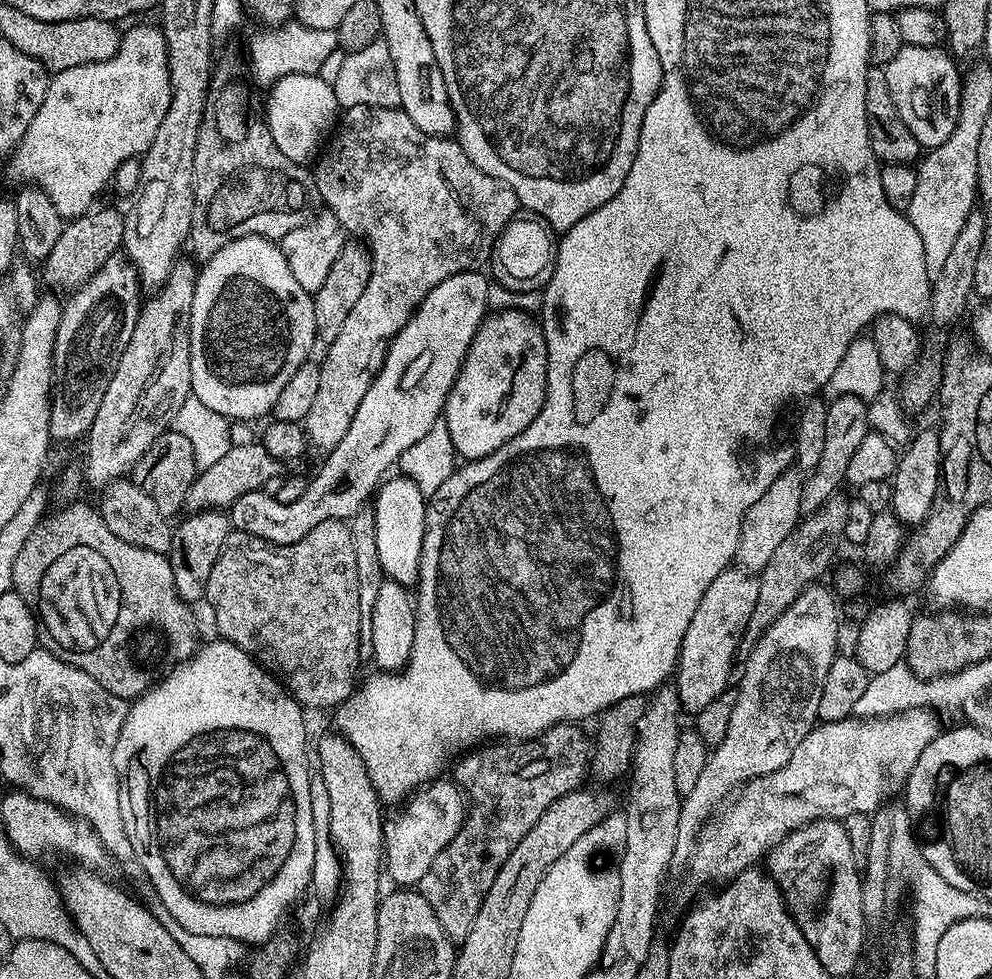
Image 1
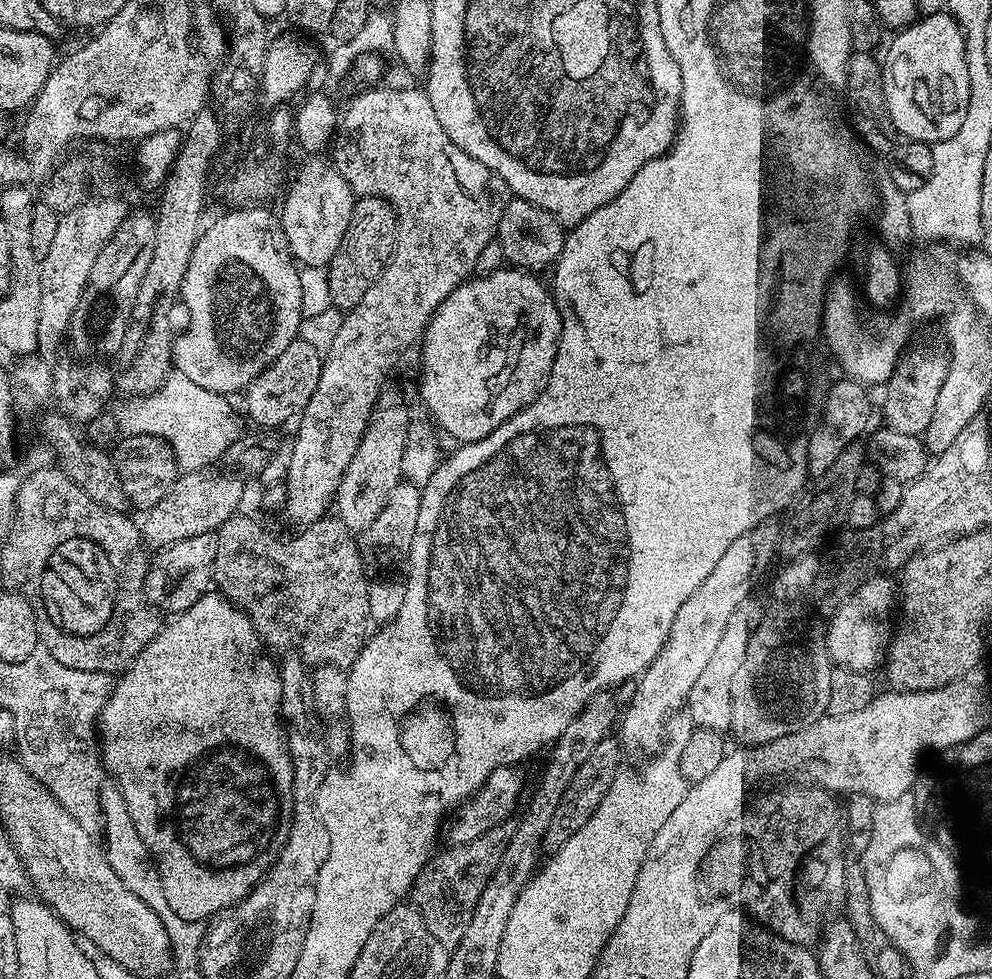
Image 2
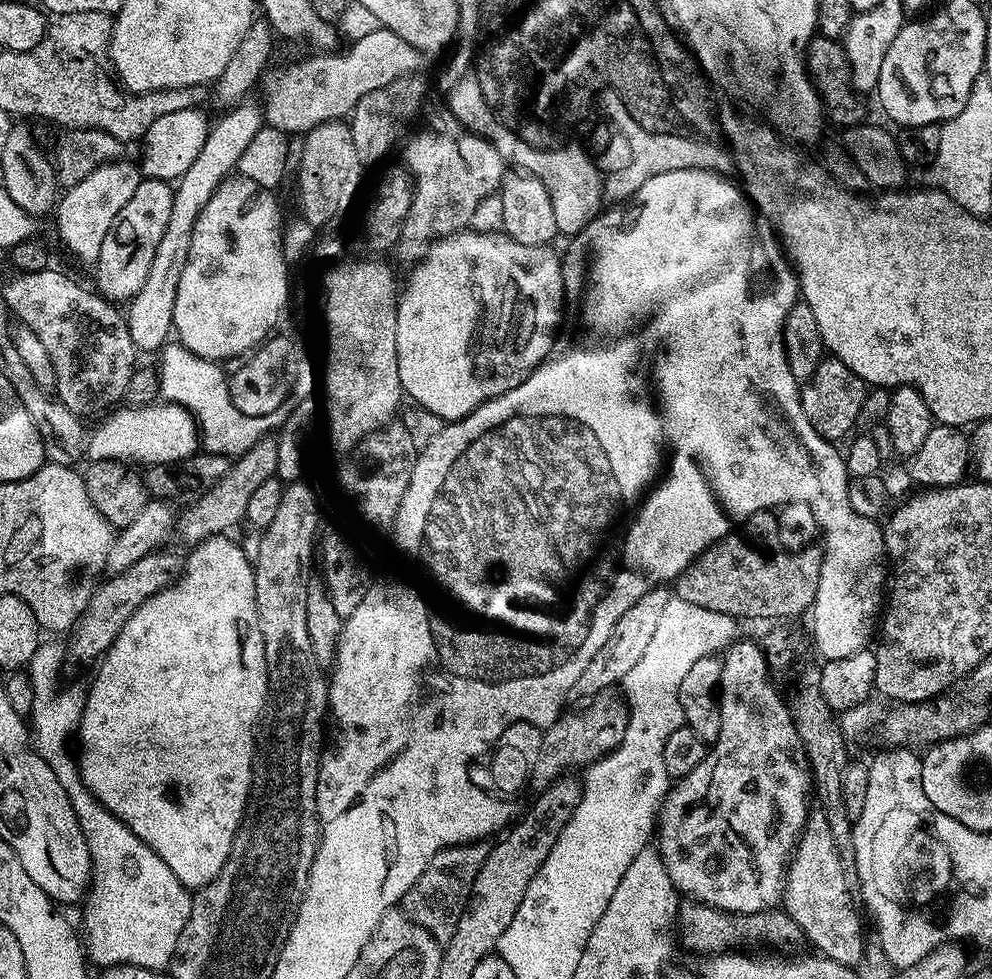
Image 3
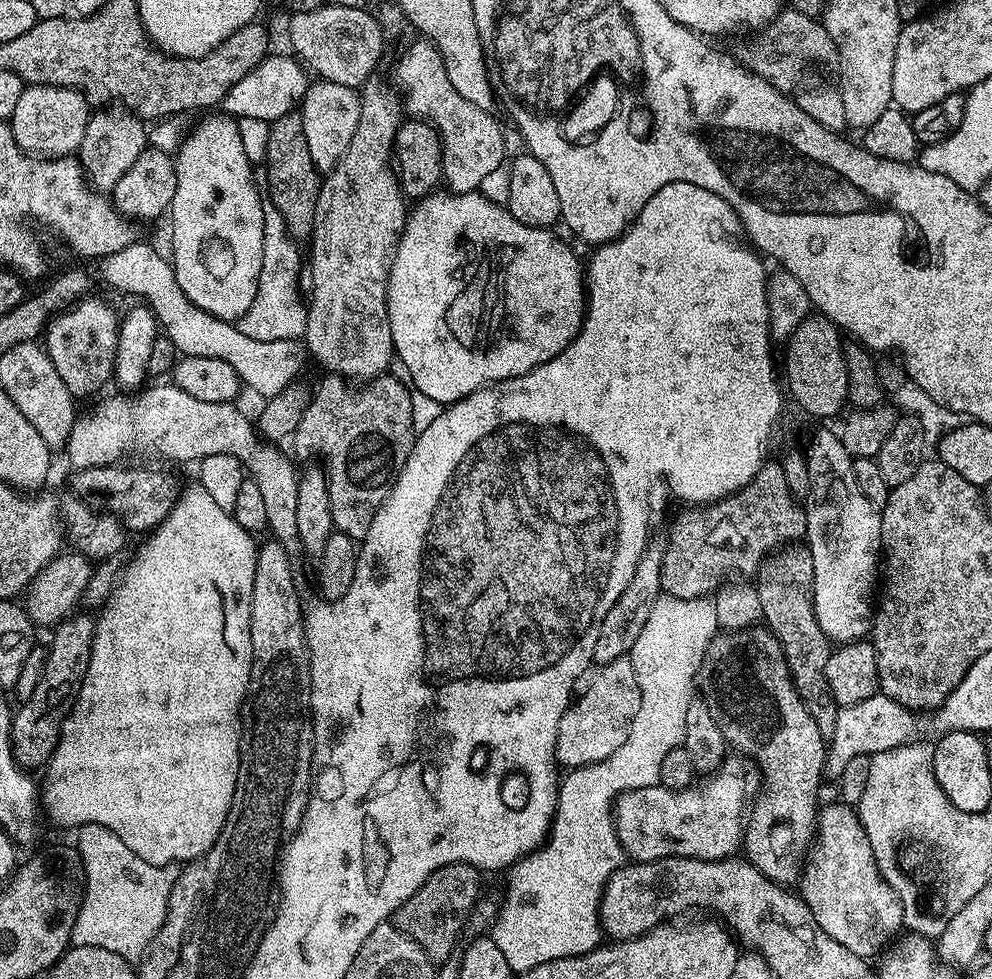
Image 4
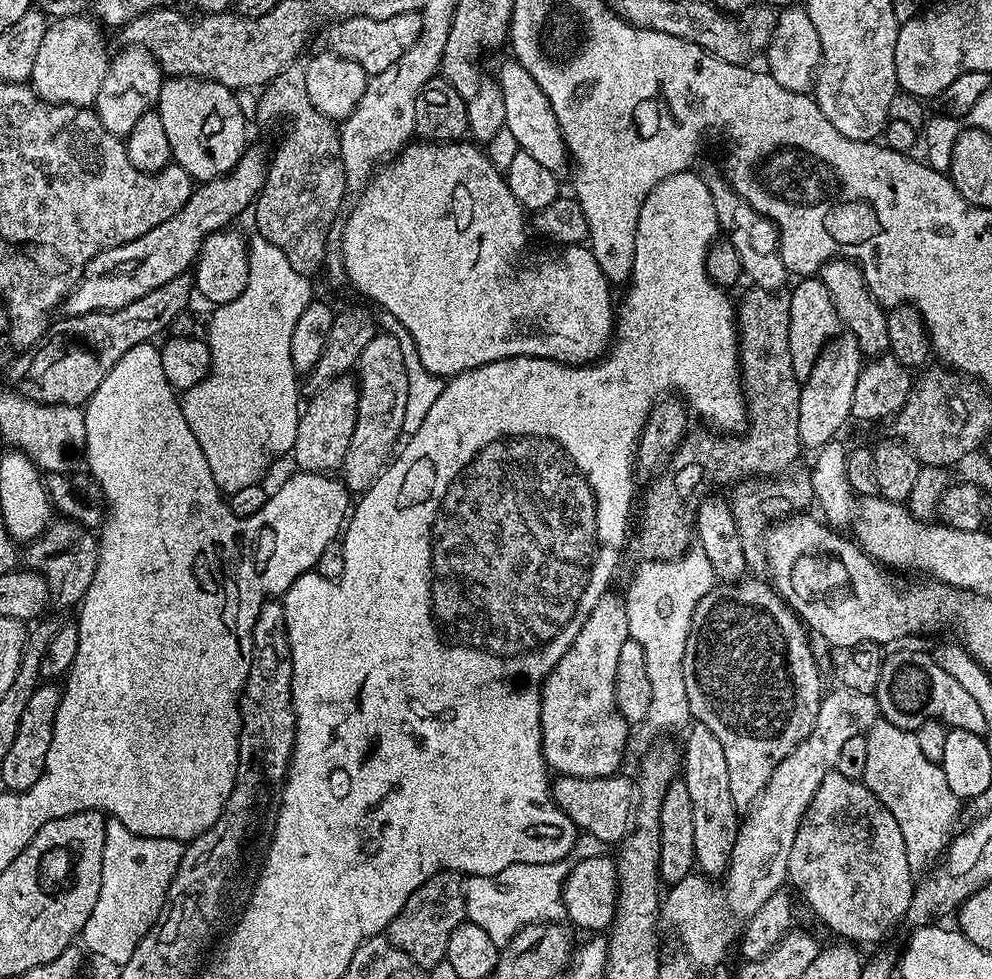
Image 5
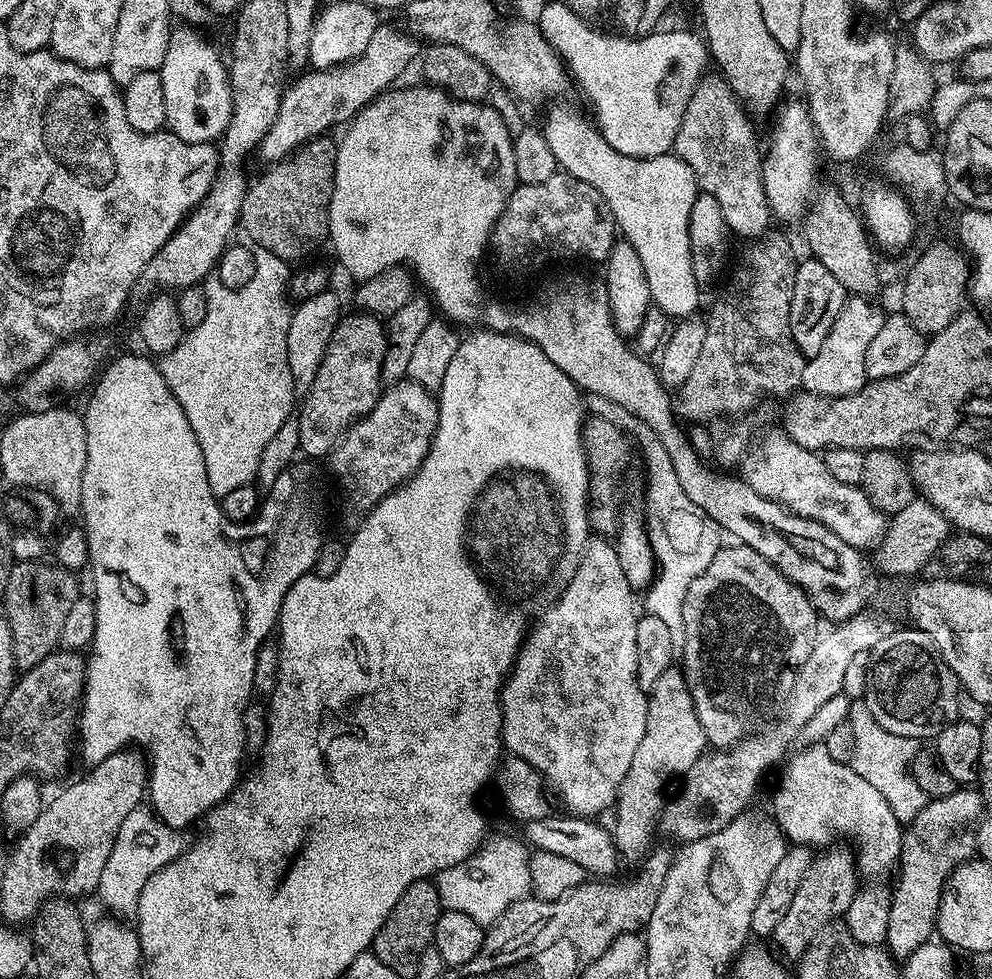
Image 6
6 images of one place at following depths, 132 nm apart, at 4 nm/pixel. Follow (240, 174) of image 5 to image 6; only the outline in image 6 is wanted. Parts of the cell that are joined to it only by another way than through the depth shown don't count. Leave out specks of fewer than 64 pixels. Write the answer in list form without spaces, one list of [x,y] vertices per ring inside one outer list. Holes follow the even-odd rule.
[[[377,26],[370,38],[370,46],[366,46],[358,58],[348,64],[339,64],[336,68],[308,70],[294,84],[289,83],[280,98],[278,118],[274,118],[274,126],[270,126],[266,138],[262,138],[258,156],[270,160],[268,162],[286,160],[313,138],[331,133],[331,128],[336,128],[339,124],[347,125],[366,105],[389,91],[397,83],[395,80],[415,60],[417,63],[422,52],[417,37],[403,27],[400,28]]]

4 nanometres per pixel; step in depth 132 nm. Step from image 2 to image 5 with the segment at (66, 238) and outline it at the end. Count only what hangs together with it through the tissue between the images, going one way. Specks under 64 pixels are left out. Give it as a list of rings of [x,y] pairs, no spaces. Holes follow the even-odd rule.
[[[124,46],[121,52],[108,61],[106,78],[102,78],[102,90],[98,90],[98,98],[94,105],[96,116],[102,126],[110,134],[126,138],[130,130],[134,130],[138,118],[142,114],[153,111],[160,98],[160,86],[164,83],[165,73],[160,71],[156,59],[143,46]]]

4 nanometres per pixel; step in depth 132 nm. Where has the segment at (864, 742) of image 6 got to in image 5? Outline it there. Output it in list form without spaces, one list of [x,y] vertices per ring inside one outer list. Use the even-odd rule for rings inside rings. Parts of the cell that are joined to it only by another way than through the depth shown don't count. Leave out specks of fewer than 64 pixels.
[[[880,718],[866,735],[866,774],[862,783],[876,795],[882,806],[886,806],[886,810],[890,810],[894,822],[898,822],[912,873],[923,873],[943,857],[952,843],[958,828],[956,819],[962,816],[962,802],[954,790],[950,790],[939,764],[930,762],[930,758],[922,754],[915,732],[907,732]]]

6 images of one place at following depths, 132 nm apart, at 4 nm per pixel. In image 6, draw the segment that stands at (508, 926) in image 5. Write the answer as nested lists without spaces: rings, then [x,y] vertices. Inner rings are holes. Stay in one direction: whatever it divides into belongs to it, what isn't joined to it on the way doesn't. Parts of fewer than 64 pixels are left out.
[[[496,836],[485,839],[475,854],[439,872],[434,878],[441,905],[449,912],[467,914],[474,922],[491,926],[514,902],[525,899],[532,891],[529,849],[523,839]]]

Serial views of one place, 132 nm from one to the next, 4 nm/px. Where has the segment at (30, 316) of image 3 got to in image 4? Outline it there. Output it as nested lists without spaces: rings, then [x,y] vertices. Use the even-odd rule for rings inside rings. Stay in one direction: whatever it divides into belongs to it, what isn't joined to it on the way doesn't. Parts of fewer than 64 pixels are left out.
[[[81,298],[74,306],[56,313],[42,333],[42,347],[47,352],[58,378],[70,390],[73,398],[92,396],[107,380],[113,379],[114,358],[120,337],[118,312],[104,300]]]

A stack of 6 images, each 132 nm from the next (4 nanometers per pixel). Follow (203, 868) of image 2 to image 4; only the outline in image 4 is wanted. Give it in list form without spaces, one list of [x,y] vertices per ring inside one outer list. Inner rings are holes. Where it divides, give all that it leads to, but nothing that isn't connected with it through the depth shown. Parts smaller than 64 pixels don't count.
[[[201,486],[185,487],[167,518],[147,533],[143,540],[144,545],[137,550],[133,560],[127,561],[120,582],[99,609],[94,646],[90,650],[90,666],[86,670],[82,690],[78,690],[78,698],[70,714],[62,722],[58,746],[43,769],[44,784],[42,780],[38,795],[47,823],[49,820],[50,823],[69,830],[75,830],[84,824],[106,826],[106,830],[114,830],[114,834],[118,834],[118,838],[122,838],[122,842],[126,842],[126,846],[130,846],[130,850],[134,850],[138,858],[161,866],[184,866],[199,856],[206,855],[210,846],[214,846],[226,822],[226,814],[232,805],[238,782],[240,708],[244,704],[244,695],[248,693],[252,669],[250,594],[254,590],[258,540],[253,533],[242,530],[242,526],[232,520],[232,513],[222,510]]]

